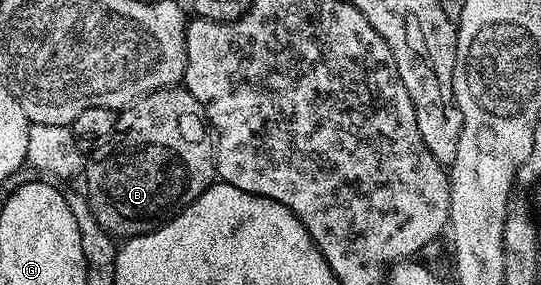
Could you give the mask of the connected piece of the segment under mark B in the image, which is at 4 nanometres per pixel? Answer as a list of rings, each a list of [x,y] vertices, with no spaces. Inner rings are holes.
[[[184,86],[152,91],[124,108],[117,116],[113,138],[94,147],[83,167],[84,190],[99,225],[113,237],[146,235],[161,227],[198,199],[215,182],[215,139],[203,105]]]

